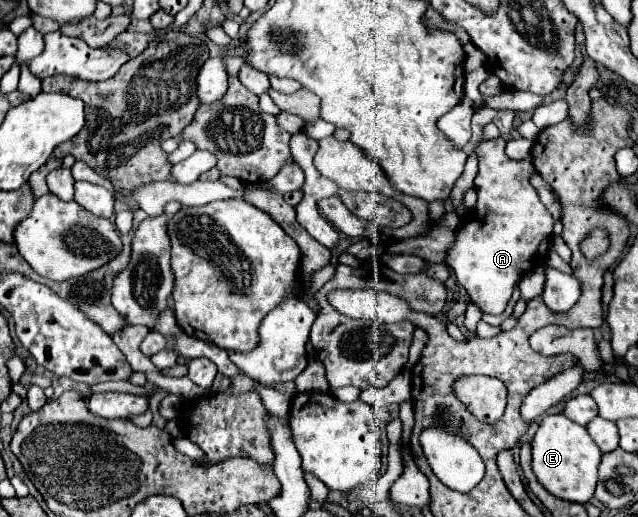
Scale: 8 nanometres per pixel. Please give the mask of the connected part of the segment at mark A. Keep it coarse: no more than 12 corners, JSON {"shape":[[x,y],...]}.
{"shape":[[478,144],[470,224],[446,264],[486,314],[548,252],[532,158]]}

